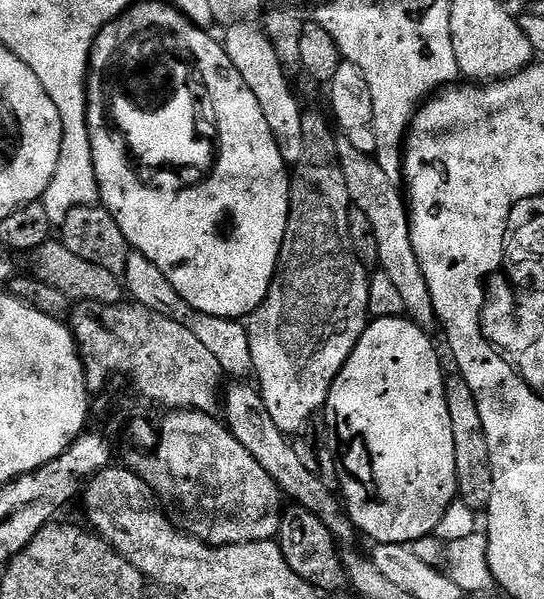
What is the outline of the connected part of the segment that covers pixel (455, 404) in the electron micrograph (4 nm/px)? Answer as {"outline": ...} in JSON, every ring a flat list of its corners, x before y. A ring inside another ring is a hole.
{"outline":[[459,375,445,378,447,411,451,414,451,431,455,431,455,471,457,472,457,497,476,511,488,510,493,490,491,451,487,451,487,435,483,431,483,419,479,416,479,403,475,403,475,391,467,387,467,379]]}

